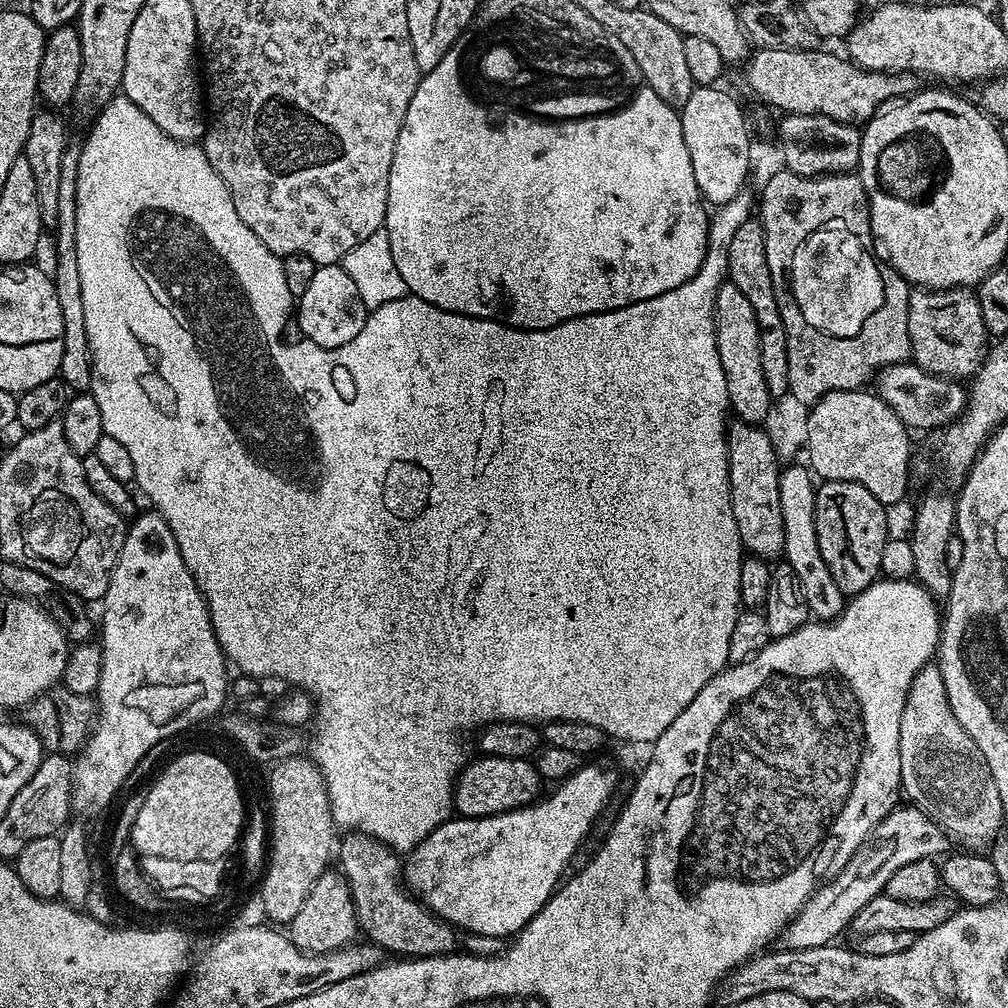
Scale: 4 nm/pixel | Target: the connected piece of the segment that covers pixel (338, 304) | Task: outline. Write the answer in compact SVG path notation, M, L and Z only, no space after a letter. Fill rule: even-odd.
M340 264L317 267L314 278L310 278L310 286L306 286L306 294L298 298L298 312L299 308L300 332L304 335L301 337L325 350L348 347L364 328L366 309L358 294L358 286L354 286L354 278L350 278Z

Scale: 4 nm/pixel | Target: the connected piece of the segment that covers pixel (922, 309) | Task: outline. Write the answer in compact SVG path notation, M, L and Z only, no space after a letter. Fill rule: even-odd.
M962 288L924 290L913 295L908 302L908 334L912 340L911 359L923 372L945 378L971 378L980 370L990 348L990 335L983 324L982 310L977 297Z

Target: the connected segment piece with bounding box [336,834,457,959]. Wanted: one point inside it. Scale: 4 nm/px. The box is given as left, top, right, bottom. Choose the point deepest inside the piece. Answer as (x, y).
(392, 919)

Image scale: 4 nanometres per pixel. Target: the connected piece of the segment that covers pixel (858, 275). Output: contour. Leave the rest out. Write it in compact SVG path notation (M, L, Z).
M858 236L858 248L826 248L826 284L796 284L794 288L790 288L794 292L794 308L810 330L826 338L834 338L836 334L850 334L852 338L856 338L864 332L864 324L868 322L864 318L868 318L868 314L880 312L880 304L884 302L880 300L878 284L878 280L882 278L882 264L881 261L876 261L872 246L873 236Z

